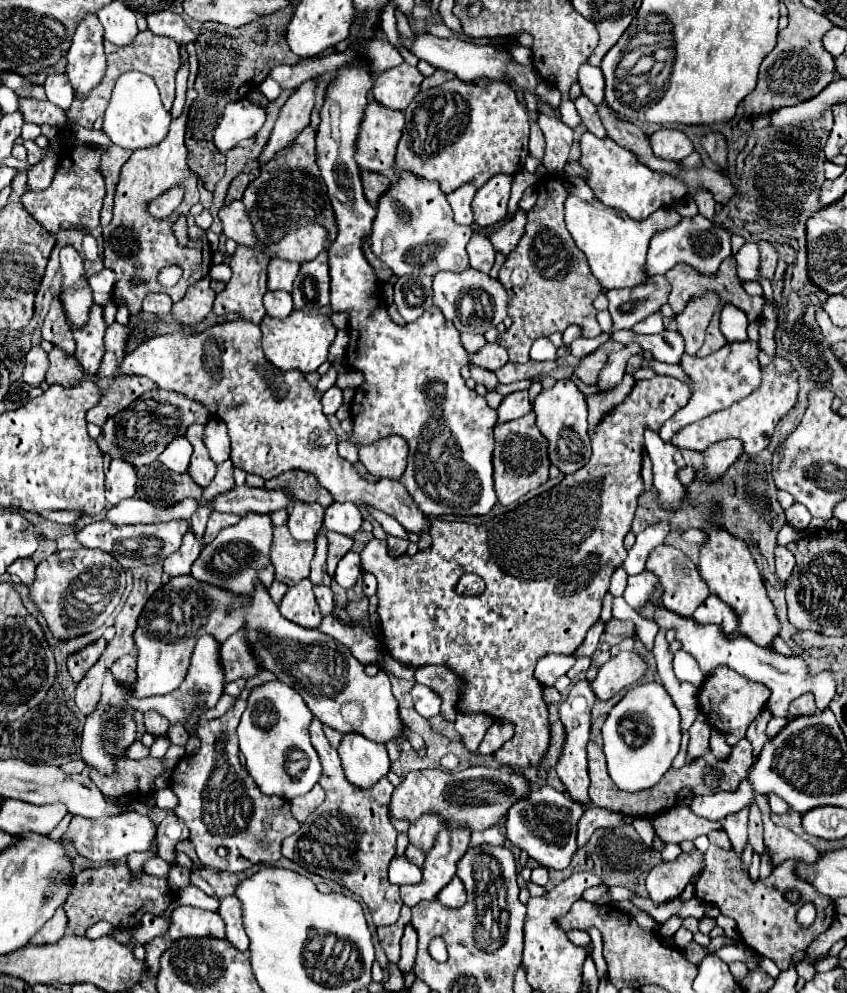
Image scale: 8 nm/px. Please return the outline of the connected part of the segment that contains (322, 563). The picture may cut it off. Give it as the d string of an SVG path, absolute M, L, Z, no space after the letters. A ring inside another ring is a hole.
M322 529L320 535L316 537L316 555L312 559L312 573L310 573L310 581L314 585L330 585L332 577L326 571L326 557L328 557L328 541L326 541L326 531Z

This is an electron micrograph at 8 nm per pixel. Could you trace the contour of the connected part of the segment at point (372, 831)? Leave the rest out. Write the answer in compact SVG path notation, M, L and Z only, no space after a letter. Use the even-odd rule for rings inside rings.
M318 719L312 721L310 735L322 763L322 775L318 783L326 791L326 801L300 825L300 829L292 837L284 841L282 855L296 861L310 873L330 877L336 883L342 883L362 897L376 925L392 925L398 919L398 911L402 907L398 891L400 887L388 881L388 863L394 857L394 841L398 835L390 823L386 807L392 797L394 785L386 777L382 777L370 789L358 789L344 777L340 755L336 749L330 747ZM356 833L358 834L354 837Z

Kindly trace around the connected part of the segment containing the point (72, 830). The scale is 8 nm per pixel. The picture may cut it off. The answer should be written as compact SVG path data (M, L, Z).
M128 811L122 813L120 817L112 817L108 821L88 821L86 817L72 817L66 833L64 833L64 841L74 843L76 849L90 861L96 863L106 863L106 861L118 861L122 857L128 857L134 851L150 851L152 843L156 841L156 825L136 813L136 811Z

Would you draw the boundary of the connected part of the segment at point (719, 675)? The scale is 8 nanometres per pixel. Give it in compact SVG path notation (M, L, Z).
M720 667L712 677L706 677L704 689L698 693L700 711L708 717L712 727L716 727L726 735L728 745L736 745L746 735L748 725L756 719L758 711L764 707L766 701L768 701L768 689L764 685L752 683L728 667Z

